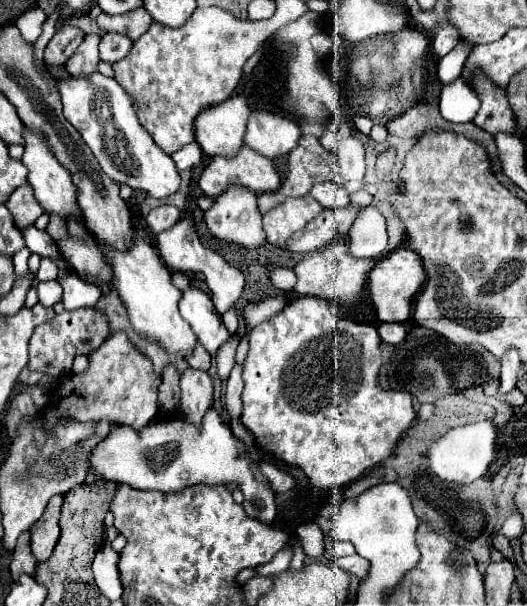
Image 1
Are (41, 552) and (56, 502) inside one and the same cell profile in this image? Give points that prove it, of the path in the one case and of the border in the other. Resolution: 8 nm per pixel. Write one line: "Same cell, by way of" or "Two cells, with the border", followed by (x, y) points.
Same cell, by way of (50, 527)

